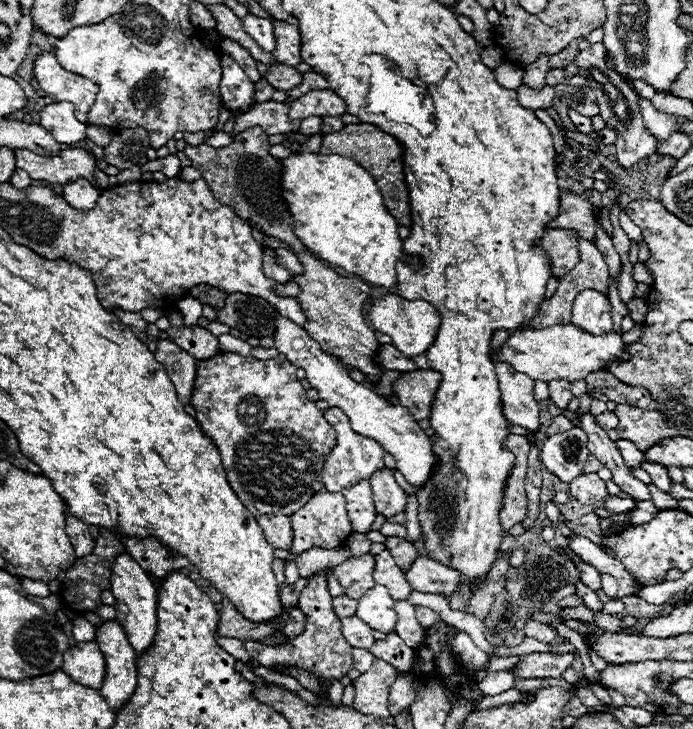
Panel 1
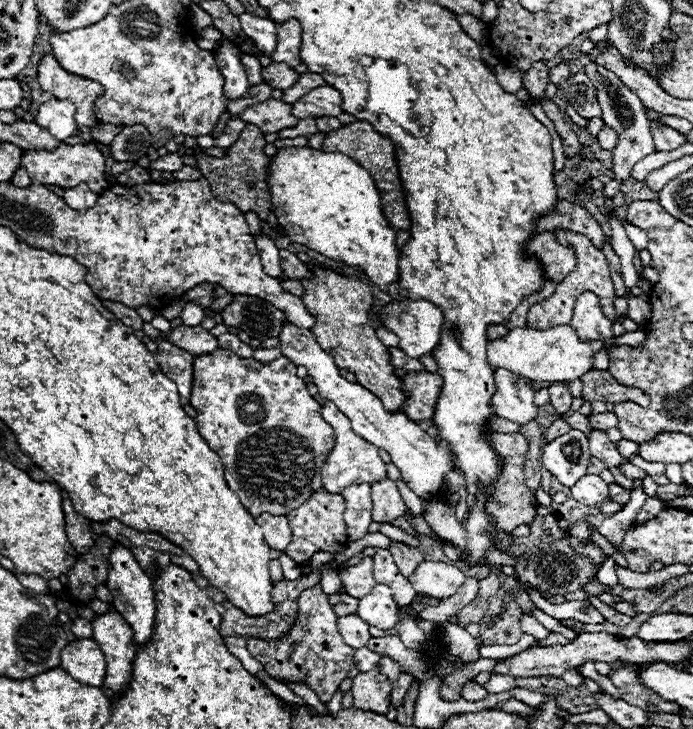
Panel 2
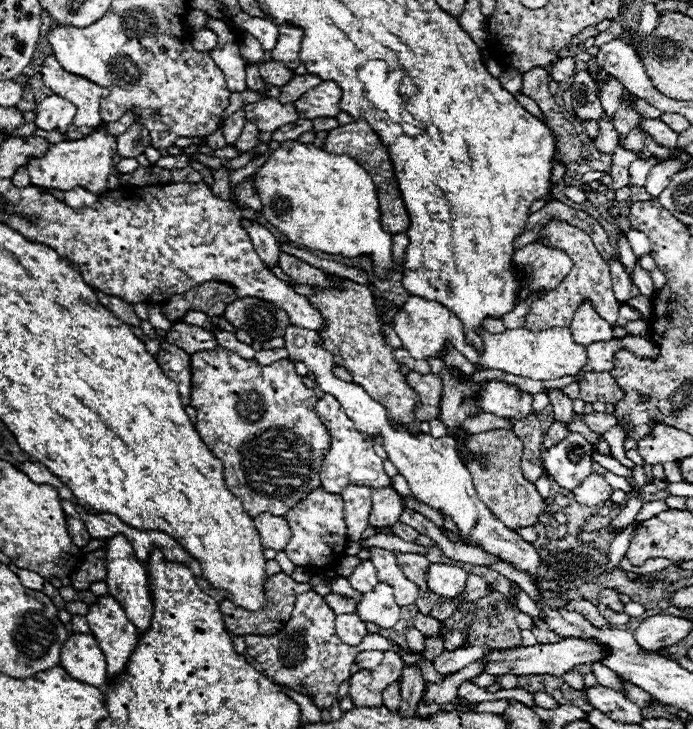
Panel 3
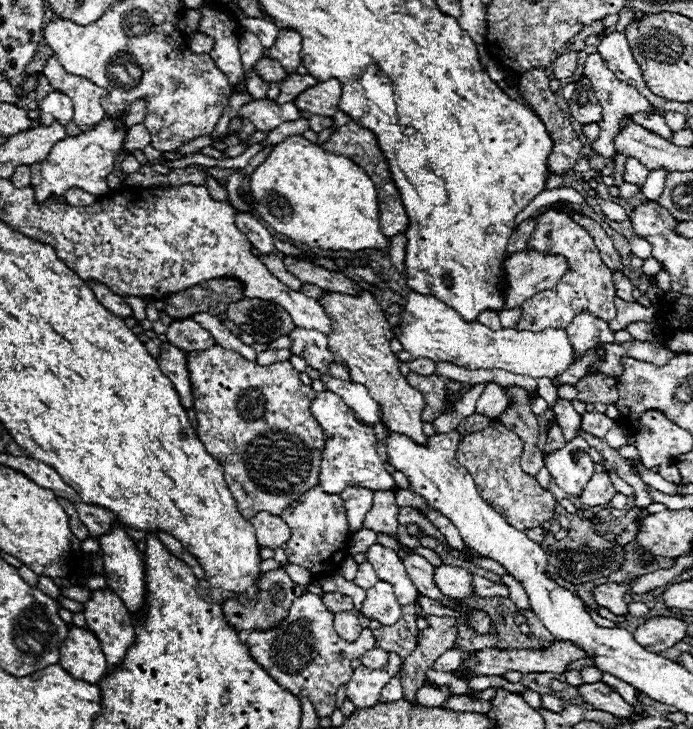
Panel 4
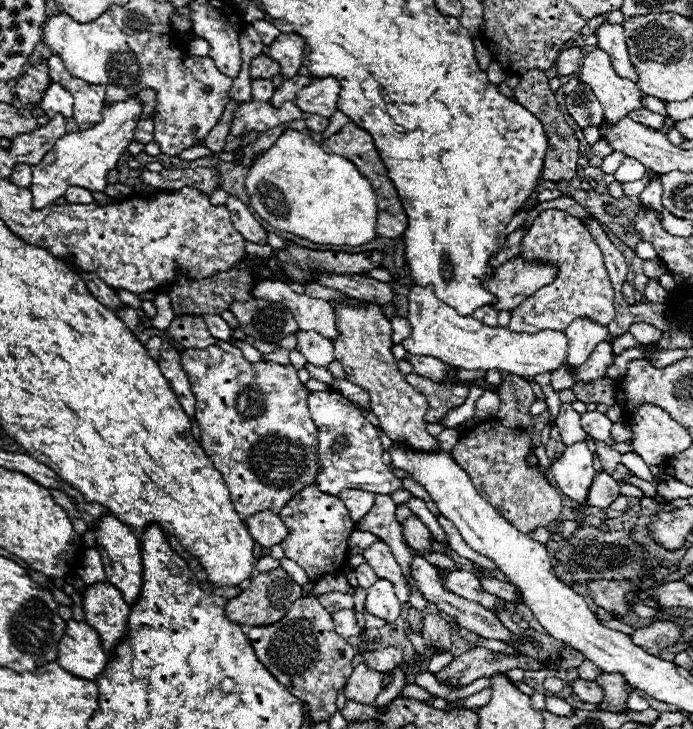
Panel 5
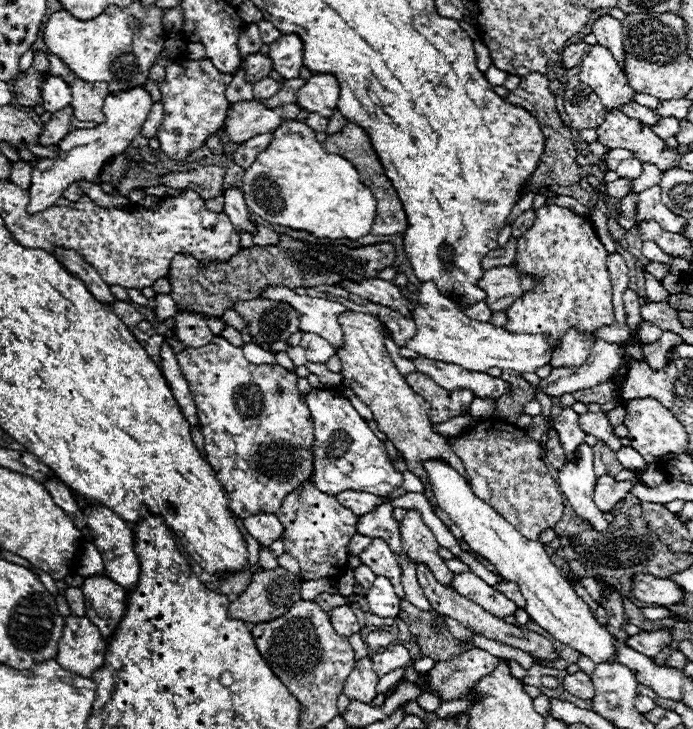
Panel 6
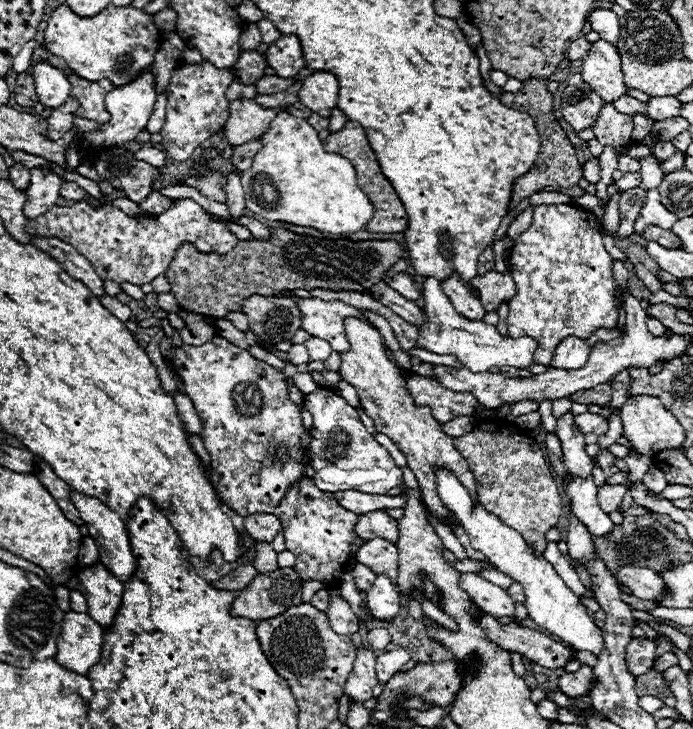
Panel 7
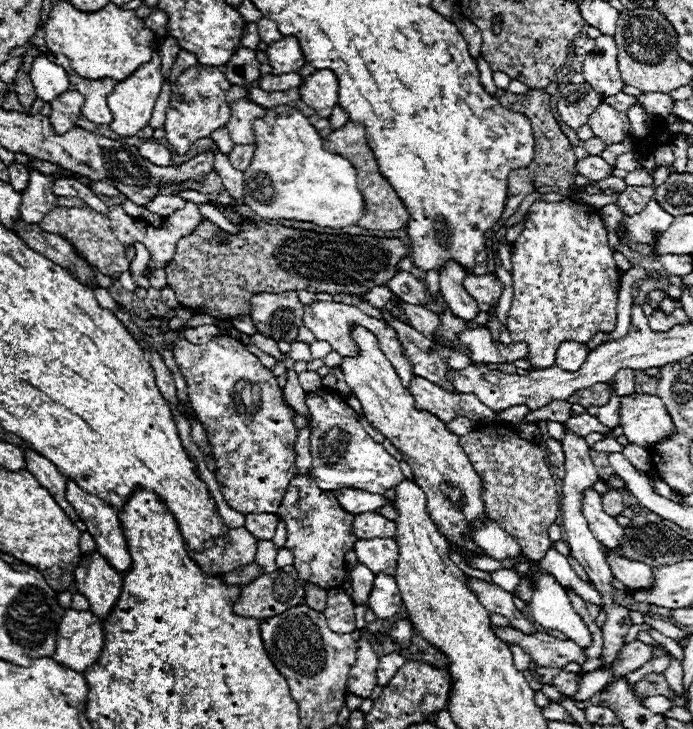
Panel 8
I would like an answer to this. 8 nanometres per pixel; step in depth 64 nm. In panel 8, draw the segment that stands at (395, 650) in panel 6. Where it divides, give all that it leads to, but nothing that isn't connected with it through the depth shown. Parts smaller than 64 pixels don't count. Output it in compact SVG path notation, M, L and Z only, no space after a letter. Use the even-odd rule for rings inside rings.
M398 652L382 656L380 664L378 664L378 686L386 686L390 682L390 678L398 672L398 668L404 666L404 662L406 662L406 658Z

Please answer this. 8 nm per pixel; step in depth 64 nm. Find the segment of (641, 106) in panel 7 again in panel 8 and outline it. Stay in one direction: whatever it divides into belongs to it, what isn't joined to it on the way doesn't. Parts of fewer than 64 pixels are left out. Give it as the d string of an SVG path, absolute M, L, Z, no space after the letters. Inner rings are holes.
M618 92L614 96L602 96L602 102L610 104L612 108L618 108L620 112L626 112L632 104L636 104L636 96L628 96L624 92Z

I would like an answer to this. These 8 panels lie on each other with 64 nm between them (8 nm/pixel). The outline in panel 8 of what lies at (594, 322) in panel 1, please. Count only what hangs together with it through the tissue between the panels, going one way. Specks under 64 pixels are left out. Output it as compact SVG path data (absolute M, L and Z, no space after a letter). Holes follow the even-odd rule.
M564 342L556 350L556 362L554 362L554 366L562 368L566 372L576 372L576 370L582 368L586 356L588 356L586 344L580 344L580 342Z

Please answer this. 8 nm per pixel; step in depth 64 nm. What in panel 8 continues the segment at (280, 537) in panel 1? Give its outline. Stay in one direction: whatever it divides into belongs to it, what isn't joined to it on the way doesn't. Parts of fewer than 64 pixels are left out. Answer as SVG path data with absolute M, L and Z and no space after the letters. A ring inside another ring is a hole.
M246 514L246 530L250 530L258 540L272 540L276 532L276 514Z

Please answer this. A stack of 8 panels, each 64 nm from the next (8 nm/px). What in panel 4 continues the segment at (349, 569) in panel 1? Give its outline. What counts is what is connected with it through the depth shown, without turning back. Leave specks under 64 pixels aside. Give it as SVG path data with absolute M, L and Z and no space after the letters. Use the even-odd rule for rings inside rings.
M368 562L360 564L360 566L358 566L358 572L356 572L356 578L354 578L354 584L360 586L360 588L364 588L364 590L368 590L368 588L372 588L376 582L378 582L378 576L376 576L374 568L372 568Z

